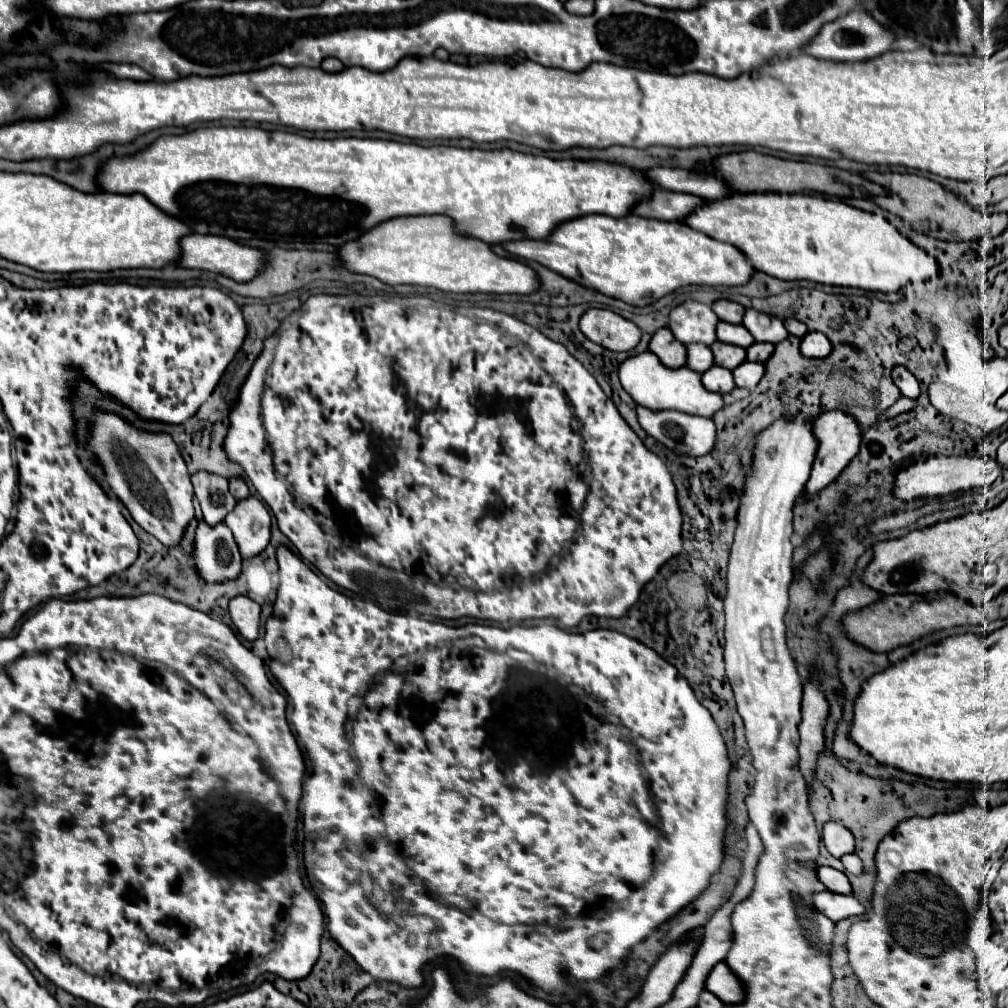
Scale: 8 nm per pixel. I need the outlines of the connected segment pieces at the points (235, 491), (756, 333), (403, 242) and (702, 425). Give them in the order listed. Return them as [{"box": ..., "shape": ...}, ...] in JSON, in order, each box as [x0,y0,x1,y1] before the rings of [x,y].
[{"box":[230,478,248,500],"shape":[[[230,478],[230,494],[236,498],[236,500],[244,500],[248,494],[248,486],[244,480],[240,478]]]},{"box":[742,310,788,344],"shape":[[[748,310],[744,314],[744,322],[742,324],[750,330],[750,334],[754,336],[756,342],[778,344],[788,336],[788,332],[786,332],[786,328],[784,328],[780,318],[764,314],[764,312],[758,312],[758,310]]]},{"box":[342,216,538,294],"shape":[[[408,216],[378,224],[358,240],[342,246],[342,264],[358,274],[374,276],[386,284],[434,286],[442,292],[492,292],[492,294],[532,294],[538,290],[538,274],[514,258],[492,252],[490,244],[460,234],[450,216]]]},{"box":[638,406,716,456],"shape":[[[638,406],[638,422],[640,426],[658,442],[662,442],[664,446],[668,446],[670,450],[674,450],[676,454],[684,454],[684,456],[704,456],[708,452],[714,450],[716,444],[716,424],[712,418],[702,418],[702,416],[692,416],[692,414],[684,414],[684,412],[676,412],[676,410],[660,410],[660,412],[652,412],[648,408]]]}]

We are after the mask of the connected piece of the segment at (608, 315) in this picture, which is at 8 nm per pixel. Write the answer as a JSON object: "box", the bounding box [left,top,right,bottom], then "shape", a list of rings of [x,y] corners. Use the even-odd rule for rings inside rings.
{"box":[580,308,640,352],"shape":[[[590,308],[580,318],[580,330],[588,340],[614,352],[628,352],[640,342],[638,326],[612,310]]]}

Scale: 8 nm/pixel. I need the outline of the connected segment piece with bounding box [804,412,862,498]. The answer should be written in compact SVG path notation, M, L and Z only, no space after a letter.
M824 412L822 416L818 416L814 420L812 432L818 442L818 448L816 448L816 458L812 464L810 480L804 490L806 498L814 498L818 492L822 492L828 484L832 484L838 478L838 472L842 472L846 468L846 464L850 464L850 460L854 460L854 456L858 454L858 446L862 440L862 432L854 424L854 418L846 416L844 412Z

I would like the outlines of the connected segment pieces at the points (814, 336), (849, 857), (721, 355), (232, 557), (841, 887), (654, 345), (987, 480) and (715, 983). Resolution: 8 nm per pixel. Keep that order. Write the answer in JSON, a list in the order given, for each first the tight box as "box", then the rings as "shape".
[{"box":[800,332,830,358],"shape":[[[808,332],[800,342],[800,352],[806,358],[826,358],[830,350],[830,340],[822,332]]]},{"box":[840,854,862,876],"shape":[[[846,854],[846,856],[842,856],[840,858],[842,860],[842,864],[844,864],[844,868],[846,868],[846,872],[848,874],[854,874],[854,876],[858,876],[858,874],[862,874],[862,860],[856,856],[856,854]]]},{"box":[710,342,746,370],"shape":[[[714,342],[710,348],[712,348],[712,354],[714,354],[716,366],[724,366],[728,370],[734,370],[742,362],[746,362],[746,350],[744,348],[724,344],[724,342]]]},{"box":[194,522,242,584],"shape":[[[200,522],[194,534],[194,566],[206,584],[222,584],[240,576],[242,558],[226,524],[210,528]]]},{"box":[816,866,852,894],"shape":[[[820,866],[816,870],[816,876],[826,886],[826,890],[830,890],[830,892],[836,892],[836,894],[852,894],[850,882],[848,882],[848,878],[846,878],[844,872],[834,870],[834,868],[828,868],[828,866]]]},{"box":[650,328,686,368],"shape":[[[660,328],[650,340],[650,352],[668,368],[682,368],[686,364],[686,346],[680,344],[668,328]]]},{"box":[894,456,1002,502],"shape":[[[932,456],[926,460],[920,460],[918,464],[912,464],[906,470],[900,470],[896,474],[894,482],[894,496],[898,500],[910,502],[916,498],[928,498],[928,496],[948,496],[960,490],[970,488],[990,488],[992,482],[1000,476],[1002,468],[996,464],[996,460],[990,458],[968,458],[968,456]]]},{"box":[706,962,744,1004],"shape":[[[724,962],[712,968],[712,972],[706,978],[706,990],[710,990],[714,996],[718,996],[724,1004],[738,1004],[744,1000],[744,990],[738,978],[726,968]]]}]

